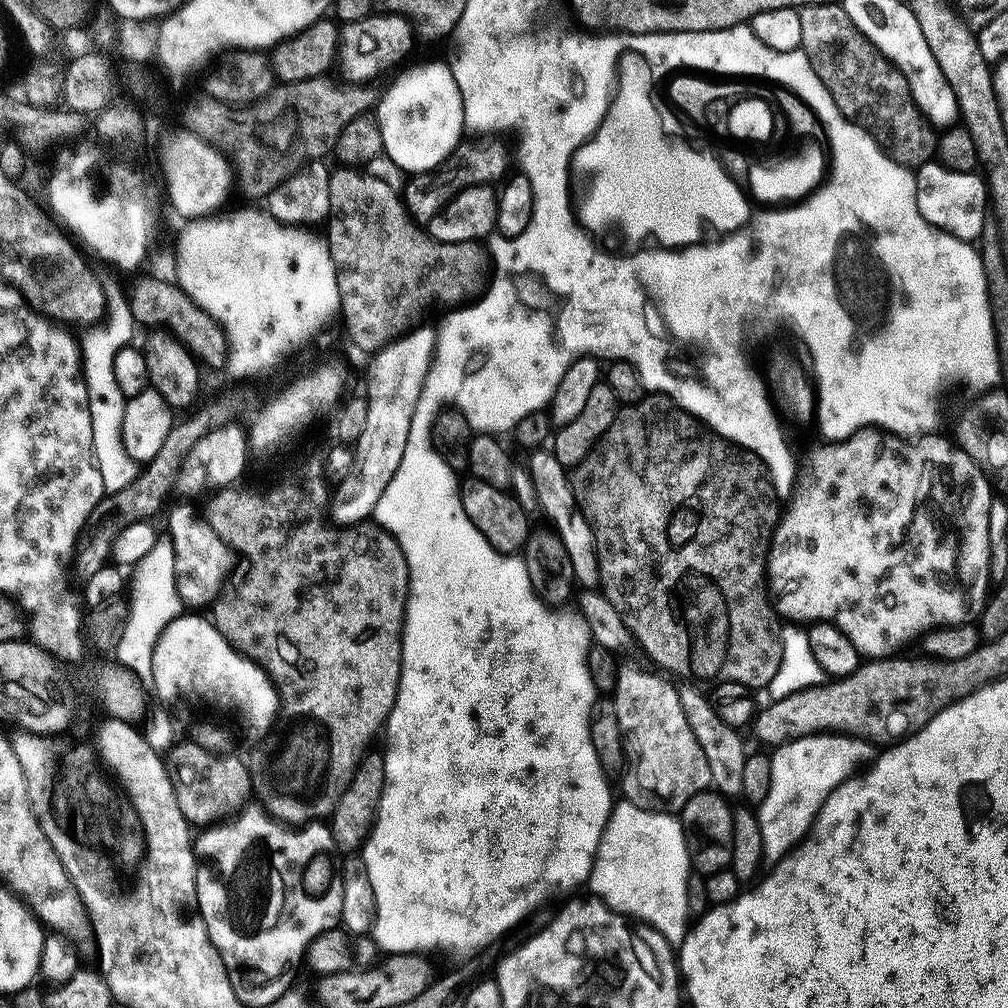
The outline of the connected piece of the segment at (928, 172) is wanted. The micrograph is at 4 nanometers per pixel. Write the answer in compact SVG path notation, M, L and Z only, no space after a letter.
M939 162L921 164L914 174L914 198L918 202L920 216L926 218L926 222L930 222L935 228L941 228L960 240L976 242L981 239L986 217L990 212L988 190L983 175L975 171L955 172Z

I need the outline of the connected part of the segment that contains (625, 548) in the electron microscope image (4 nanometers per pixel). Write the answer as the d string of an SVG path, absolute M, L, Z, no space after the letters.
M646 394L637 404L621 407L614 422L610 422L610 430L606 430L606 434L602 434L590 454L586 454L586 458L582 458L582 462L571 469L570 483L575 507L583 512L596 534L596 555L600 557L600 580L606 588L605 595L614 610L618 610L622 622L628 624L633 639L648 651L650 659L661 664L665 673L677 672L678 675L684 676L680 678L691 678L696 682L734 682L749 690L755 690L764 688L767 684L769 687L775 681L778 666L782 662L784 637L782 627L780 628L781 621L770 599L766 573L772 533L776 531L782 515L782 500L780 504L779 498L776 497L778 488L776 484L772 485L774 480L767 464L763 464L753 452L744 456L744 452L728 448L728 440L716 440L716 436L708 436L708 432L700 428L696 417L684 408L679 408L670 397Z

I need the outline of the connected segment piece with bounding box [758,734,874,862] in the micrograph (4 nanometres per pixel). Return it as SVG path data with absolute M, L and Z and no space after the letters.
M817 734L789 740L771 753L770 794L758 805L765 861L780 860L808 835L826 798L859 769L859 764L867 765L873 759L872 748L869 741L855 736Z

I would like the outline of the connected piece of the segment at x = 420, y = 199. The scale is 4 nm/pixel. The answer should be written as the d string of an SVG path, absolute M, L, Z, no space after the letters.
M488 140L476 144L471 148L468 142L462 142L453 150L447 158L431 172L417 172L411 177L408 185L402 188L402 199L413 219L418 222L427 222L437 216L444 209L445 204L450 203L462 190L472 187L473 184L491 185L492 180L497 182L505 179L509 171L508 164L504 161L504 148L500 144L494 144Z

